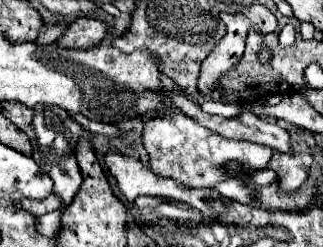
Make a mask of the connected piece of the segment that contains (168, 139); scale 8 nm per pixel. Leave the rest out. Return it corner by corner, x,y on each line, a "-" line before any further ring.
172,111
164,117
152,117
144,123
142,143
150,157
150,167
160,177
176,179
188,187
208,187
212,189
216,183
230,177
224,169
228,161
238,161
244,173
267,168
273,150
264,145
256,145
250,141
234,141
224,139
206,127
198,125
194,119
186,117
180,111

